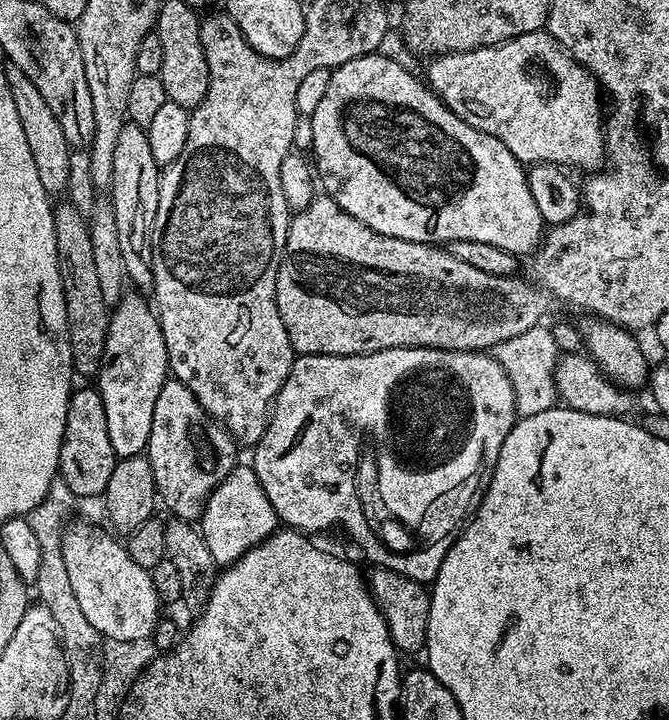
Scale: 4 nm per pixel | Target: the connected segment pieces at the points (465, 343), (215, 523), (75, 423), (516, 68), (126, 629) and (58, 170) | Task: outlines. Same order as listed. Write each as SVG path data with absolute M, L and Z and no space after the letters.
M316 194L305 208L299 209L289 219L284 256L280 260L276 275L276 305L278 314L286 326L286 334L292 343L293 353L296 354L362 356L391 348L437 348L451 352L482 352L495 349L497 344L506 342L506 338L514 338L514 334L522 334L541 323L540 315L544 312L543 298L536 293L536 288L530 281L516 279L515 275L491 276L482 270L477 270L475 266L469 266L467 262L458 262L458 258L454 258L440 246L406 242L402 238L378 234L374 230L370 230L370 226L358 222L358 218L342 211L338 202L334 202L326 194Z
M248 462L237 463L230 474L218 482L215 490L208 495L204 513L198 521L198 530L220 566L227 566L242 558L246 550L260 544L277 528L274 506L270 506L270 498L266 498L266 490L262 490L262 482L258 482L258 474Z
M95 387L75 389L67 406L66 430L59 452L59 477L77 498L97 497L103 495L109 484L117 459L106 431L106 412L99 391Z
M547 30L522 34L485 48L436 54L429 60L432 61L428 64L426 80L432 91L451 112L462 118L462 122L498 138L498 142L502 142L521 164L531 166L550 162L569 169L596 170L605 163L606 112L600 109L601 86L595 76L587 72Z
M74 523L65 531L61 540L62 560L65 564L66 575L70 578L70 587L74 596L78 598L78 607L82 616L105 641L117 644L118 642L134 642L147 640L151 637L156 624L162 619L162 601L154 590L152 573L147 568L138 566L134 558L130 558L127 547L115 540L115 535L107 536L100 528L92 524Z
M5 63L2 70L6 74L6 82L10 86L10 94L14 97L14 106L18 109L18 119L22 121L22 131L26 133L26 143L30 145L30 154L34 154L34 166L38 166L38 178L48 191L49 197L60 198L68 188L68 179L72 176L73 149L66 142L66 134L62 134L62 126L58 118L54 118L54 110L50 110L46 98L42 98L38 86L18 70L18 66Z

